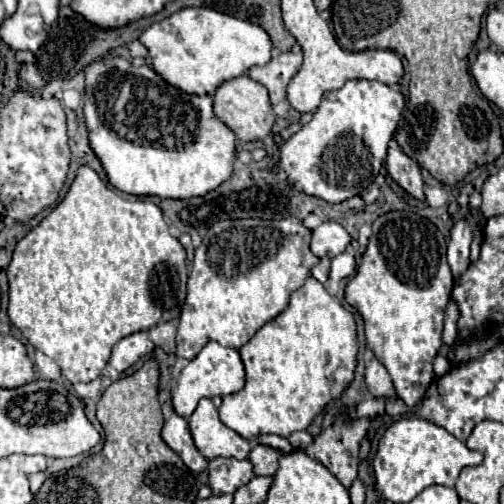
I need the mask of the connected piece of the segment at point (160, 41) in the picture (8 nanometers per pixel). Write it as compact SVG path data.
M182 8L142 32L140 42L148 48L146 62L162 78L188 94L214 94L214 90L252 66L264 66L272 58L270 36L256 24L216 12L212 8Z

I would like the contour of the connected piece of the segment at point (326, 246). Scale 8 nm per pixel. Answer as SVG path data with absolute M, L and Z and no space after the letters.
M324 222L312 232L312 252L318 258L334 258L346 250L350 234L338 222Z

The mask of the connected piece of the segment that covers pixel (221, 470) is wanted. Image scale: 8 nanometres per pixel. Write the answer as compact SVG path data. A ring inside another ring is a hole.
M214 458L208 462L208 484L214 494L234 494L254 476L248 460Z

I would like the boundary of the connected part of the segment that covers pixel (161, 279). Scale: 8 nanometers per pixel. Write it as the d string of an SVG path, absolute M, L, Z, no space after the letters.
M80 166L80 170L78 170L72 186L68 188L64 200L60 200L58 206L34 230L30 230L30 234L26 234L16 244L12 262L8 266L8 282L10 282L8 316L10 316L10 322L22 332L22 336L36 350L40 350L46 356L56 360L56 364L60 366L66 380L70 380L70 382L92 382L102 374L104 366L110 360L110 350L116 342L120 342L124 336L130 336L134 332L142 332L142 330L150 330L152 326L156 326L160 322L168 322L168 320L180 316L180 310L182 310L182 304L184 304L184 298L186 298L186 276L188 276L188 268L186 268L184 246L178 242L178 238L174 238L168 232L168 224L164 222L162 210L147 197L131 195L131 198L126 198L126 196L114 194L112 188L106 186L90 166Z

